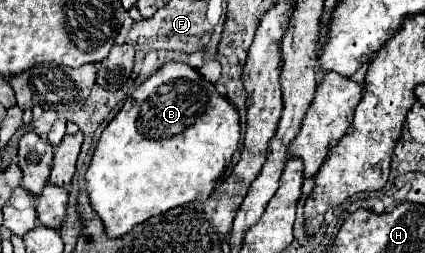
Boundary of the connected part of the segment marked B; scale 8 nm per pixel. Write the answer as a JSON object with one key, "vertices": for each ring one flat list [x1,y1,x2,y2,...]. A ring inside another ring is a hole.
{"vertices":[[165,63,127,97,121,111,103,129,85,173,89,203,103,221,107,237,123,237,149,217,163,215,191,201,205,201,229,165,239,135,239,113,231,101,217,95,213,83,205,81,197,69,185,63]]}

